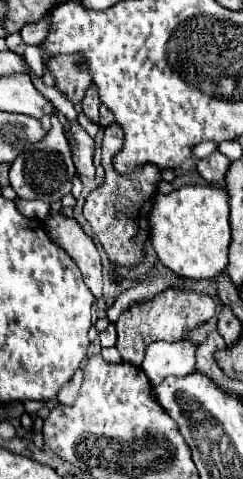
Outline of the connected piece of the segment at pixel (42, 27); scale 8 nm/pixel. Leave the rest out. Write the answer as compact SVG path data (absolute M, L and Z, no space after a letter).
M46 16L44 20L36 22L36 24L26 24L22 30L20 30L20 36L22 36L22 42L24 44L34 44L38 46L42 42L42 38L46 36L46 24L50 22L50 16Z

